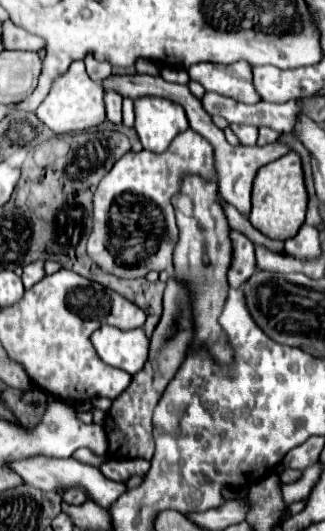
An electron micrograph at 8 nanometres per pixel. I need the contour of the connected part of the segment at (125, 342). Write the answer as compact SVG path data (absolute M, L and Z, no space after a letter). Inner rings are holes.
M102 326L92 334L92 344L106 364L122 368L134 376L146 364L150 340L142 328L122 332L112 326Z

